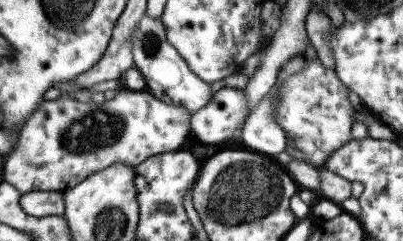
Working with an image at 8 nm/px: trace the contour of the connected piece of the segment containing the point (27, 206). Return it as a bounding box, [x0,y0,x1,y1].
[16,191,64,218]

